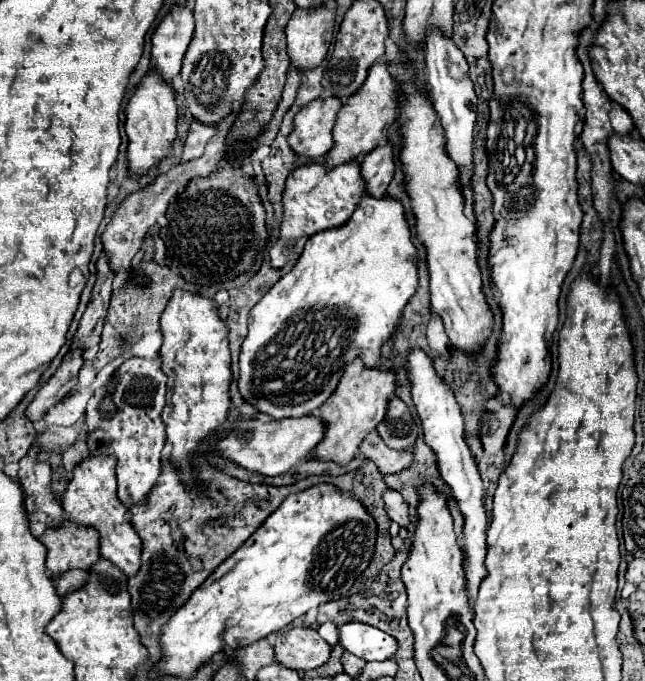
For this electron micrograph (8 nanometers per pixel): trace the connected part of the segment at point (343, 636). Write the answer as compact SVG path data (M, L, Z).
M347 623L339 627L339 643L365 661L387 661L395 655L399 643L385 631L367 623Z

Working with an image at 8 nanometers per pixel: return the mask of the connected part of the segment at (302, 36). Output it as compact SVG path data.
M317 7L311 11L305 9L297 9L291 17L291 21L287 23L287 53L291 59L291 67L299 67L299 71L309 71L315 69L323 63L325 55L327 55L327 47L331 43L333 37L333 23L335 23L335 7Z

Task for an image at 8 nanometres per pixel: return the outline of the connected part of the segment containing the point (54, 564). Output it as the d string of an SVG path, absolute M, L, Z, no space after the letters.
M65 521L59 527L47 529L39 541L47 547L45 567L49 569L49 575L53 579L69 569L89 569L93 563L99 561L99 533L95 533L91 527L79 527L71 521Z

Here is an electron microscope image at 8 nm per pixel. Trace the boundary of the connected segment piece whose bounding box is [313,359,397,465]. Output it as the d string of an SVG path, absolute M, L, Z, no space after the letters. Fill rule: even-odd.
M355 359L351 365L347 365L337 389L319 407L319 417L327 427L327 435L315 447L313 455L325 461L347 465L357 455L357 449L365 439L365 435L375 431L377 423L383 421L387 403L391 401L391 397L395 397L395 389L397 389L397 375L393 369L365 367L361 359Z

